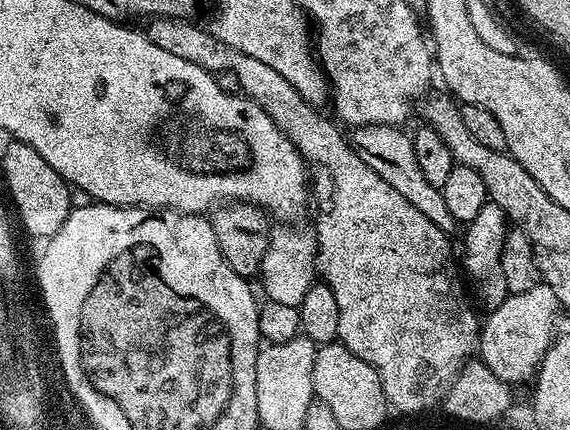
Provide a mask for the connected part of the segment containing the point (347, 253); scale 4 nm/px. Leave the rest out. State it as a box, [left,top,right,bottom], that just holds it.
[144,18,480,414]

